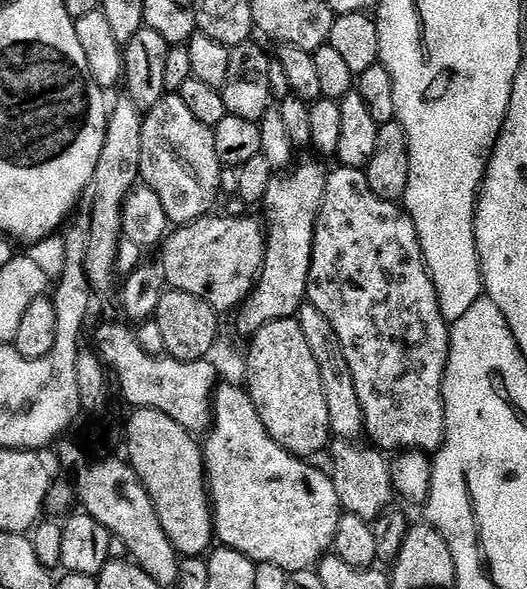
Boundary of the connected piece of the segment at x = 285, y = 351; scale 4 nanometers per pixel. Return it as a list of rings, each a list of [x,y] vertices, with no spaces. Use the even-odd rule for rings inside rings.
[[[286,318],[280,320],[272,320],[257,330],[255,330],[252,334],[252,341],[250,343],[249,349],[246,349],[246,377],[245,377],[245,388],[248,392],[248,395],[251,401],[255,405],[255,409],[259,414],[259,417],[262,421],[262,425],[265,426],[266,433],[269,435],[273,441],[278,444],[280,447],[284,447],[288,451],[292,452],[293,455],[297,457],[304,457],[307,456],[307,451],[312,451],[315,449],[316,446],[320,443],[320,430],[323,427],[327,428],[329,426],[329,411],[327,410],[327,403],[325,401],[325,397],[323,395],[323,387],[321,386],[321,373],[318,365],[318,359],[313,353],[311,347],[307,339],[303,335],[303,331],[298,323],[297,318]]]

